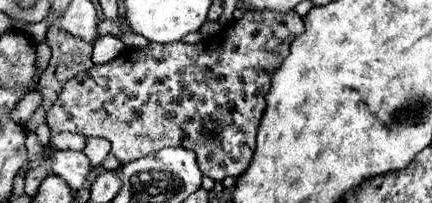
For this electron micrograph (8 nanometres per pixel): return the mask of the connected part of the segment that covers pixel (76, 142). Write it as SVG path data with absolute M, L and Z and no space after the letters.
M53 132L51 134L51 146L57 150L83 150L85 138L71 132Z

